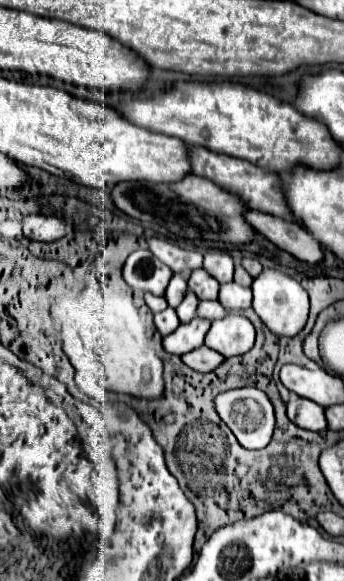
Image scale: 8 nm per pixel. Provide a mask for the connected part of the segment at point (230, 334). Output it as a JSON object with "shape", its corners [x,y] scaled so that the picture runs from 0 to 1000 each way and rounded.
{"shape":[[[660,540],[642,551],[613,558],[613,568],[596,582],[596,596],[642,606],[642,613],[706,613],[724,606],[741,589],[741,565],[735,558],[701,540]]]}

